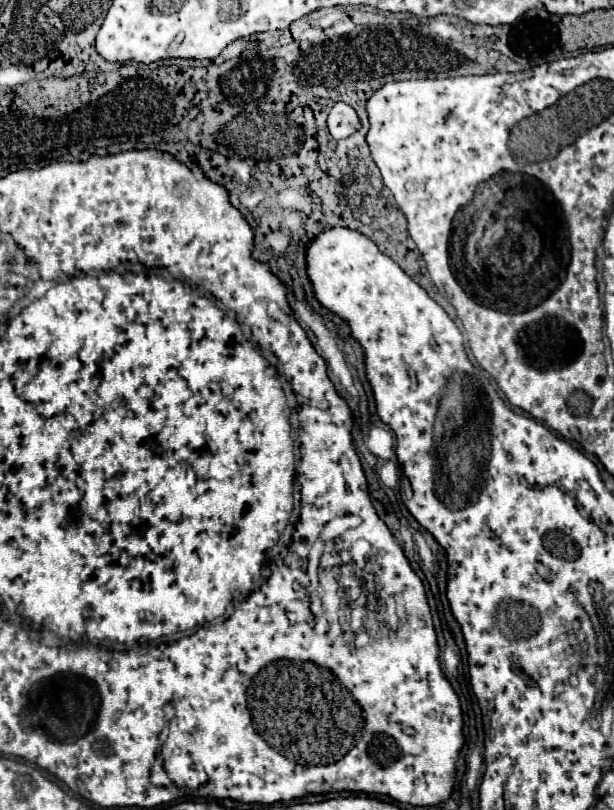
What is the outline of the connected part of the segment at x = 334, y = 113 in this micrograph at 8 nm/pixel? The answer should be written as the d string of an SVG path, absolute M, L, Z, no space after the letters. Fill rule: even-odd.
M338 102L328 114L328 130L334 140L342 140L352 136L360 128L358 114L352 110L352 106Z

